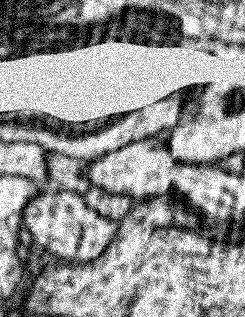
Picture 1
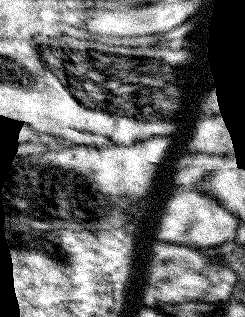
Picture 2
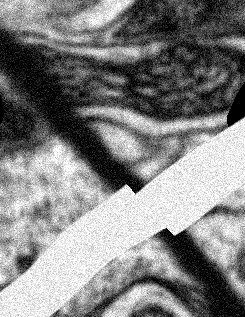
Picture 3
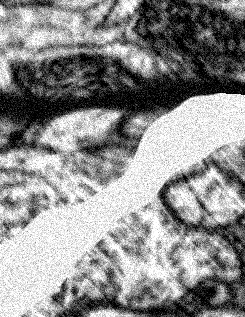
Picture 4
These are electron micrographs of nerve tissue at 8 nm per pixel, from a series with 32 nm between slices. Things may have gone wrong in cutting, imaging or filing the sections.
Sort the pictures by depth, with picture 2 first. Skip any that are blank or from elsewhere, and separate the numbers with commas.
2, 3, 4, 1

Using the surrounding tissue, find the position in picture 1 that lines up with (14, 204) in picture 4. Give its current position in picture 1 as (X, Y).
(223, 308)

